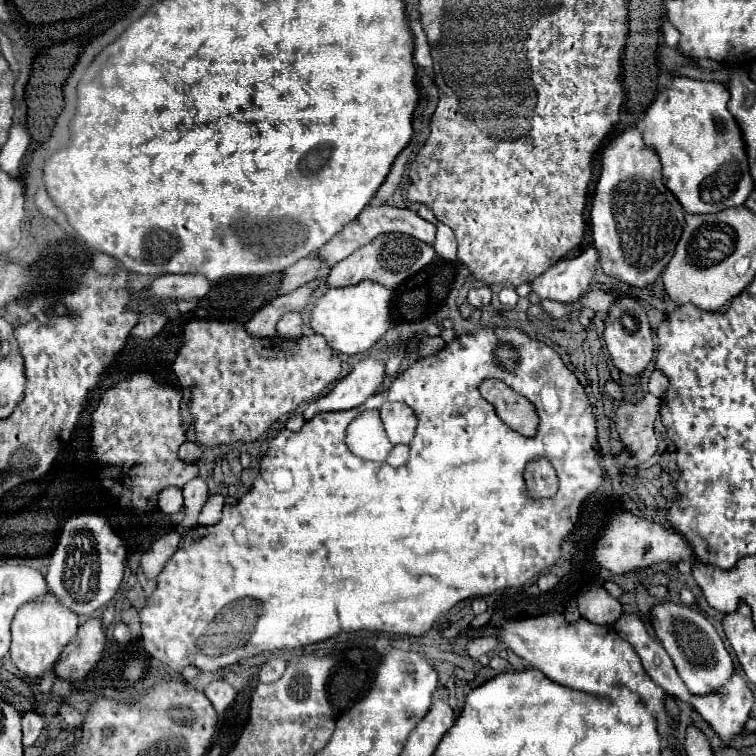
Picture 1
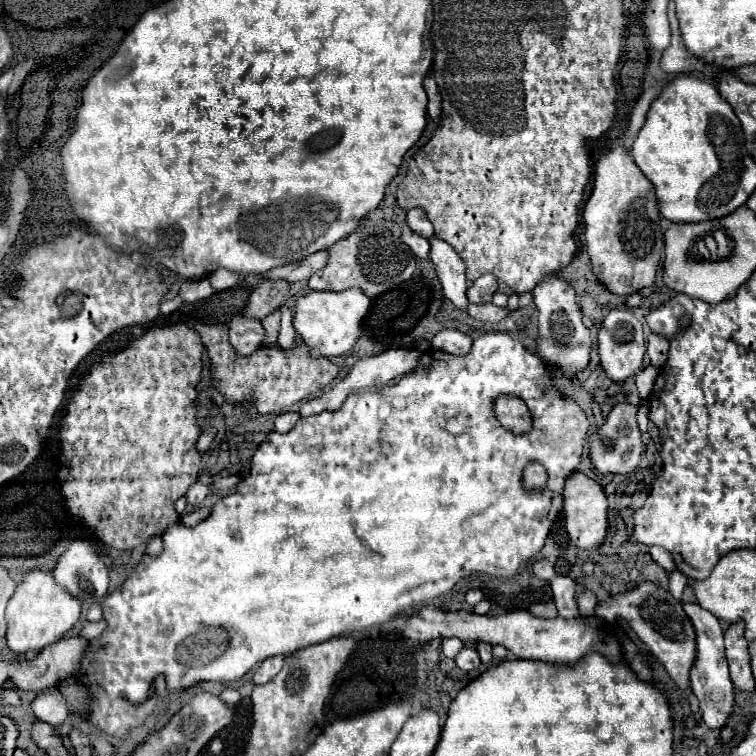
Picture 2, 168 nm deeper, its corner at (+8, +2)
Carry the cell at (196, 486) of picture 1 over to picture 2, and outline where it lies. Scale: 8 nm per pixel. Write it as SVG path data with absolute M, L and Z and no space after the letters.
M196 481L196 483L188 489L186 499L188 499L188 503L190 503L192 507L198 507L198 505L202 505L202 501L204 501L208 495L210 495L210 487L204 485L204 483L200 483L200 481Z

